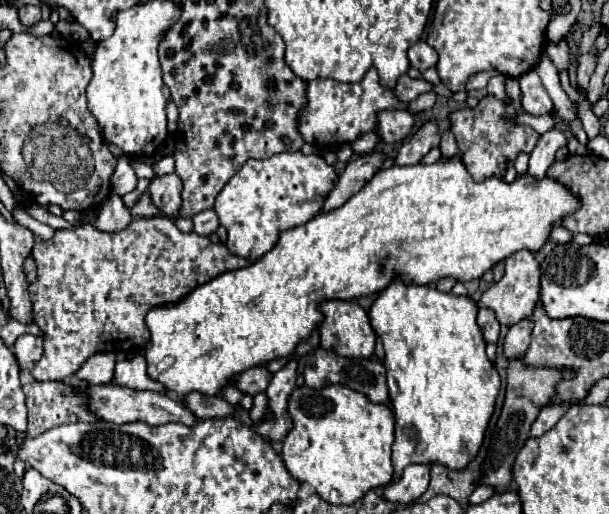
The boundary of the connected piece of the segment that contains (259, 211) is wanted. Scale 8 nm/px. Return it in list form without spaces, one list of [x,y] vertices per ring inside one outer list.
[[[297,150],[281,152],[265,160],[247,160],[243,168],[223,186],[213,206],[221,226],[227,228],[225,246],[239,258],[253,262],[259,260],[265,252],[269,252],[269,248],[273,248],[273,240],[277,240],[277,232],[281,232],[281,228],[295,228],[321,212],[335,182],[335,168],[319,154],[305,156]]]

